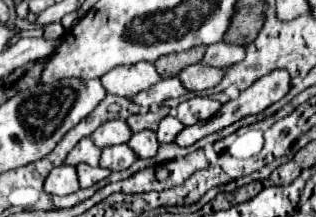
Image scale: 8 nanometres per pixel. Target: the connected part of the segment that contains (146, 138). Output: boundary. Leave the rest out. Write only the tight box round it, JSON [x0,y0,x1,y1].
[127,130,159,158]

